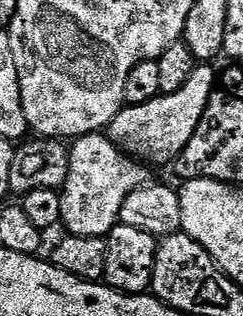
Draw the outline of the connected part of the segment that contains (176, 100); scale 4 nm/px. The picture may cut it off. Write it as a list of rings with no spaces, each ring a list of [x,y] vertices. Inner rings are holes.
[[[210,64],[195,65],[194,75],[183,90],[177,90],[171,94],[162,94],[159,97],[148,100],[144,104],[123,106],[120,113],[111,120],[108,127],[108,136],[114,141],[114,145],[122,153],[129,154],[131,158],[143,164],[155,162],[156,165],[162,166],[165,162],[167,164],[173,163],[178,155],[182,153],[182,149],[188,144],[188,140],[192,140],[192,136],[208,108],[208,100],[212,96],[214,89],[216,89],[216,70],[214,74],[214,68]]]

